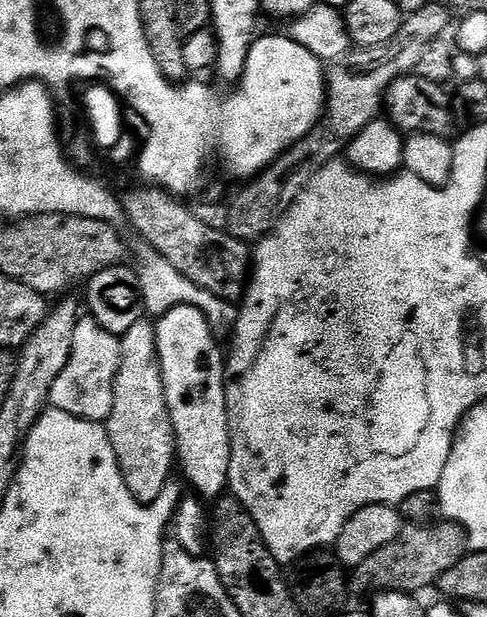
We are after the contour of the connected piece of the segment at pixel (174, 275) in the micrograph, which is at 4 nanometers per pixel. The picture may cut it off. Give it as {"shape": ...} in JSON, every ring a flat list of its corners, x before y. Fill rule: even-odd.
{"shape":[[144,244,138,245,138,247,137,283,141,289,141,302,145,306,145,314,150,319,156,320,176,306,194,306,199,308,199,312,203,312,203,316,209,321,214,338,224,340,232,335,237,324,238,312,238,307,234,303,207,292,207,288,199,288,199,284,191,284,191,280,187,280,187,276,183,276,183,272,178,272,168,260,163,260,163,256,159,256,159,252,155,252,155,248]]}

